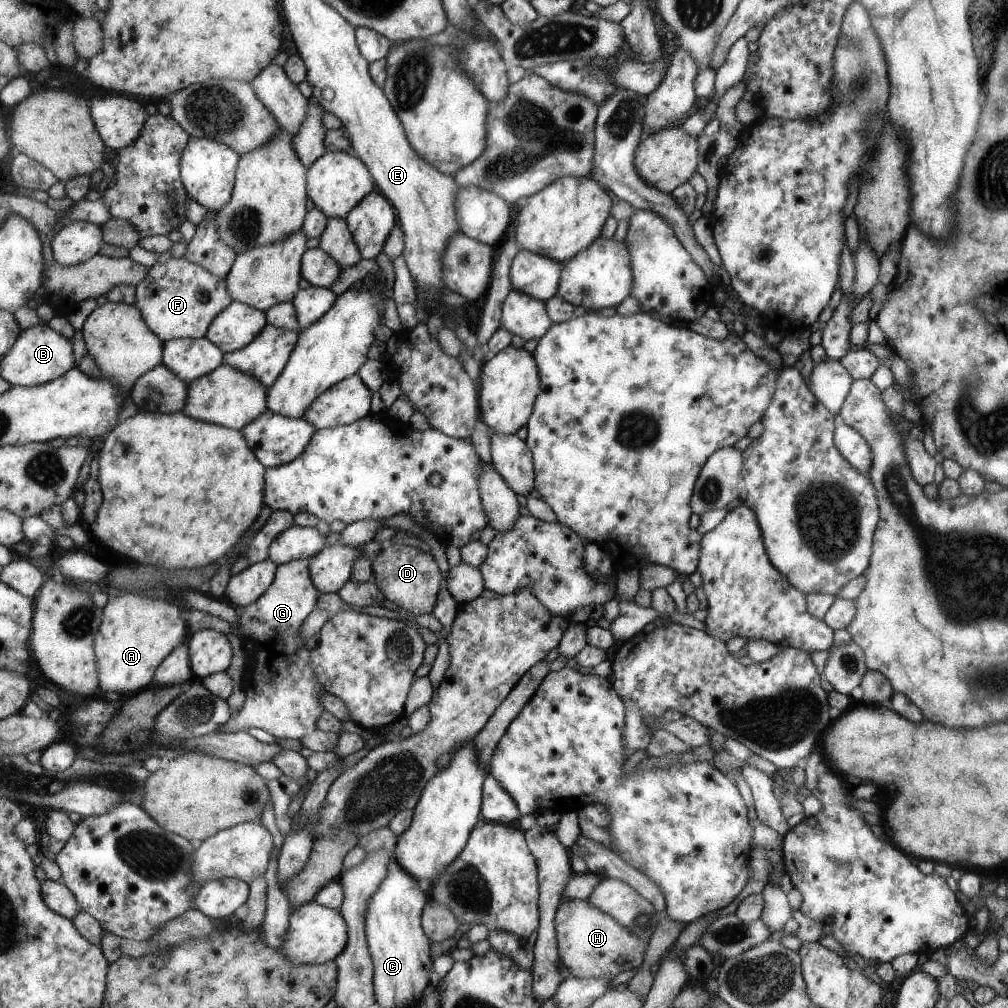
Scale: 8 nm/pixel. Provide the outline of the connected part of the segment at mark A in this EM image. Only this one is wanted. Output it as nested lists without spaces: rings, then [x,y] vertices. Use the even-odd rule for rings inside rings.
[[[128,592],[109,597],[104,608],[103,624],[96,636],[99,680],[103,691],[115,691],[128,698],[145,691],[154,682],[159,663],[185,641],[185,622],[173,602],[163,602],[163,596],[140,596]]]

